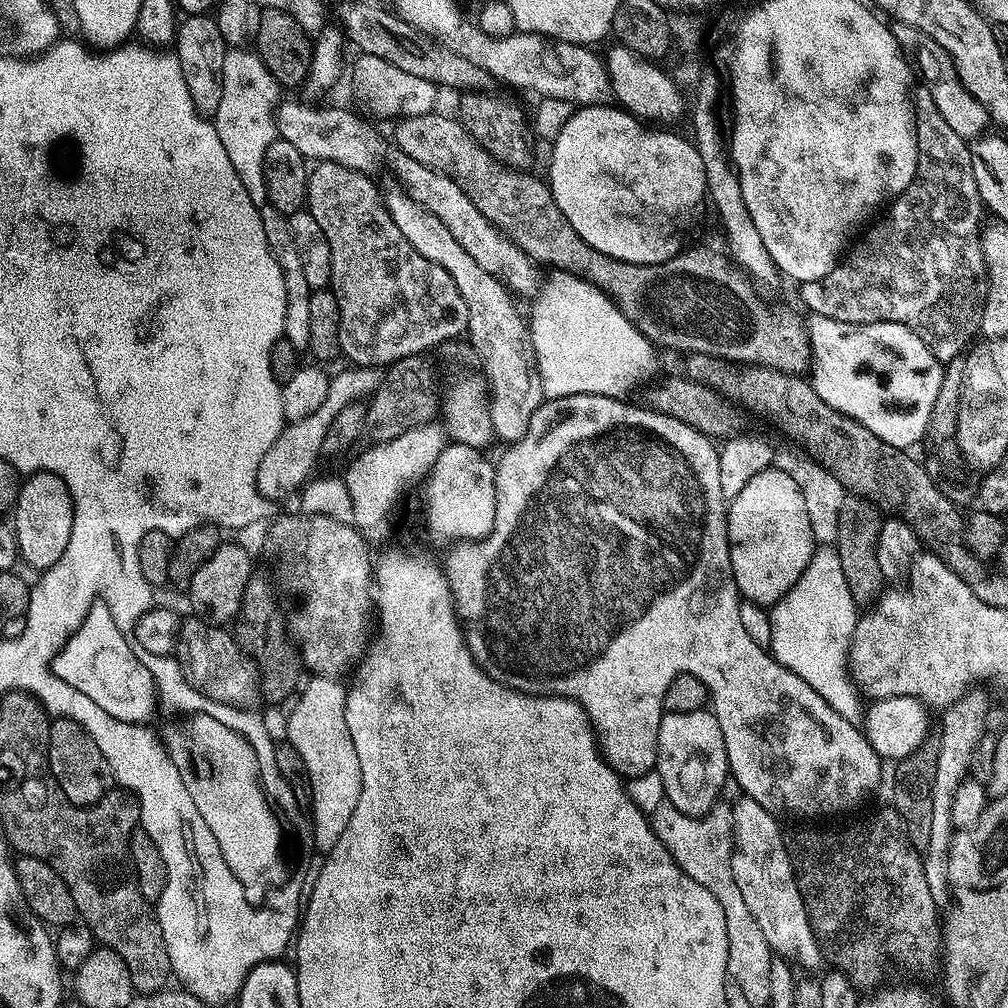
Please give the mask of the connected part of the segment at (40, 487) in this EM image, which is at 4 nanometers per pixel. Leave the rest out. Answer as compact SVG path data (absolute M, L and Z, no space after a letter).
M40 471L23 479L12 511L12 525L16 534L17 555L23 563L25 561L34 571L41 572L58 562L69 545L74 528L72 495L60 475Z

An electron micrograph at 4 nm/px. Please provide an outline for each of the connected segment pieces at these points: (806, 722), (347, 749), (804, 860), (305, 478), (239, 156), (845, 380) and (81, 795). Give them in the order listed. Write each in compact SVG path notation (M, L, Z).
M590 394L545 399L538 410L534 410L534 418L530 418L526 434L522 434L516 443L507 445L500 461L495 461L496 513L492 533L482 540L462 542L455 547L464 552L464 564L460 564L460 572L464 572L464 568L476 568L476 560L472 560L472 556L484 556L484 564L480 564L480 576L484 576L484 596L472 596L472 604L476 604L476 600L484 604L484 608L480 608L480 636L484 636L481 670L507 688L577 700L584 707L596 732L604 761L622 778L646 774L655 769L658 726L660 717L665 713L666 686L670 686L674 678L690 674L710 686L711 707L718 722L726 726L728 771L743 795L754 798L758 806L773 814L789 812L792 816L816 816L821 812L828 816L831 812L844 812L854 807L867 792L875 790L880 780L882 757L873 750L867 735L861 729L860 732L856 729L857 725L853 721L842 718L838 710L834 710L830 702L826 702L826 698L814 690L814 686L802 682L798 674L786 670L786 666L779 664L768 648L758 645L746 634L739 613L742 597L730 566L728 518L721 491L717 445L712 445L715 443L698 430L686 426L686 422L678 422L678 418L653 412L647 406L635 408L624 402L614 396Z
M309 675L303 681L297 695L294 712L287 716L288 740L294 751L300 755L302 770L308 775L308 785L312 787L310 809L312 808L312 829L310 835L315 851L327 854L338 846L338 838L350 826L350 818L354 818L354 806L358 806L358 794L362 790L362 770L358 766L358 754L354 750L354 738L350 738L350 730L346 730L346 698L345 685L339 684L335 676Z
M885 806L881 812L872 812L865 820L857 824L848 824L845 828L804 828L801 832L789 835L784 842L784 848L792 863L792 869L796 875L796 881L800 887L800 893L804 899L804 905L810 918L810 926L814 930L816 940L820 944L820 951L832 963L831 967L843 974L843 976L858 990L864 988L879 989L884 975L891 970L892 964L905 968L908 972L916 972L921 968L928 972L932 967L939 965L942 960L942 924L940 928L940 916L934 898L930 898L930 886L926 886L926 874L924 873L924 861L921 853L910 842L908 831L904 829L902 818L891 807Z
M344 366L336 377L333 375L328 381L328 389L322 398L322 406L318 406L318 410L314 410L314 414L309 414L307 418L298 418L285 423L274 446L266 448L266 454L258 465L256 479L260 493L273 502L286 499L291 492L292 495L299 493L313 475L312 467L315 466L316 460L321 459L322 438L326 438L326 430L330 430L330 422L334 422L336 415L346 410L346 406L367 401L380 387L381 379L382 372L379 367Z
M245 49L225 53L222 97L218 110L212 114L212 121L238 178L246 186L246 192L256 207L267 203L265 154L270 142L277 139L274 111L280 100L279 94L279 84L256 53Z
M809 315L807 319L806 331L810 349L810 373L812 372L810 383L812 389L818 394L818 398L822 398L822 402L826 402L826 406L838 410L841 414L848 417L849 420L855 420L859 427L870 430L870 434L882 438L882 442L890 442L890 446L908 450L911 449L911 444L916 444L919 440L921 443L925 439L928 430L930 410L934 410L934 398L938 398L938 390L942 386L942 378L944 377L945 370L945 365L934 358L932 351L926 346L926 342L922 342L922 338L918 338L918 334L914 334L914 330L910 330L898 322L847 324L846 322L834 322L834 318L813 315Z
M56 718L51 721L51 726L48 765L52 777L56 779L71 804L91 807L101 800L105 793L113 791L112 767L106 762L102 750L98 750L98 742L94 742L94 738L90 738L90 734L78 722Z

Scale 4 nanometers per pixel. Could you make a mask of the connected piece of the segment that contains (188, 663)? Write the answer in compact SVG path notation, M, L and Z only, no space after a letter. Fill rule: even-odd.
M199 618L191 619L183 621L179 638L182 652L184 648L182 664L190 686L214 702L245 710L255 709L255 704L262 700L262 673L259 664L245 652L227 627L210 624Z

